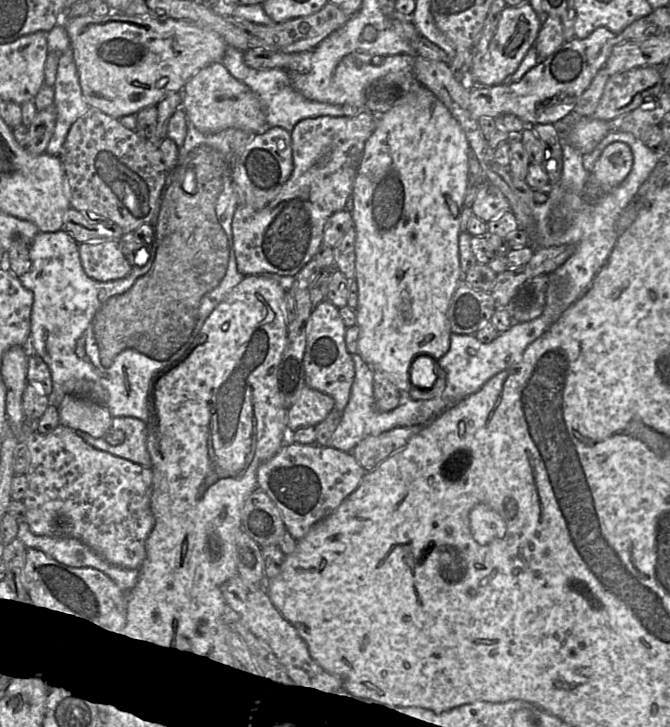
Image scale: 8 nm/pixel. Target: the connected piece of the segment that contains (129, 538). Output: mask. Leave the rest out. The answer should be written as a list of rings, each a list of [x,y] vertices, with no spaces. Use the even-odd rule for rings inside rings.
[[[21,346],[9,348],[2,357],[1,377],[5,387],[5,410],[9,433],[24,446],[29,454],[29,469],[26,473],[27,493],[23,504],[26,524],[35,536],[74,538],[88,546],[108,563],[138,570],[146,557],[146,541],[154,527],[151,510],[152,471],[129,460],[119,458],[85,443],[74,431],[63,425],[53,432],[41,435],[23,431],[24,413],[22,395],[27,384],[28,352]]]

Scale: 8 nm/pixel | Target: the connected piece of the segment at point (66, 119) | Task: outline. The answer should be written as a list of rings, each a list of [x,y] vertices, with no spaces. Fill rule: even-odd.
[[[71,48],[60,56],[53,87],[56,124],[45,153],[59,156],[72,124],[90,108],[82,94]]]

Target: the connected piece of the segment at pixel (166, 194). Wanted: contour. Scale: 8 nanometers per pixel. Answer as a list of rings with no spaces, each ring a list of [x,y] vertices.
[[[183,108],[175,111],[168,123],[167,137],[177,144],[179,153],[175,167],[168,172],[161,196],[155,207],[154,215],[149,222],[155,228],[152,255],[144,266],[131,269],[130,273],[122,279],[99,282],[90,278],[81,264],[79,244],[65,231],[61,229],[57,232],[38,232],[29,248],[30,267],[19,278],[22,285],[33,293],[29,349],[32,355],[39,356],[49,367],[54,385],[54,391],[49,396],[51,404],[57,405],[64,396],[69,396],[63,395],[63,384],[67,381],[72,379],[89,379],[99,383],[106,390],[108,401],[105,407],[113,418],[132,417],[140,419],[145,424],[149,421],[148,393],[151,380],[187,352],[199,336],[203,324],[209,315],[246,277],[238,271],[233,244],[232,219],[238,206],[238,197],[233,186],[233,172],[238,158],[255,134],[236,128],[228,128],[211,134],[202,133],[188,120]]]

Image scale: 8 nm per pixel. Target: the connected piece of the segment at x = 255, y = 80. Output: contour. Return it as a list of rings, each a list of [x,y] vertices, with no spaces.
[[[228,45],[221,63],[234,78],[249,87],[261,100],[266,113],[267,127],[281,127],[291,132],[295,125],[303,119],[317,118],[320,116],[344,116],[343,107],[341,105],[322,103],[304,97],[292,85],[287,70],[280,68],[257,70],[247,66],[244,62],[243,51],[241,50]]]

